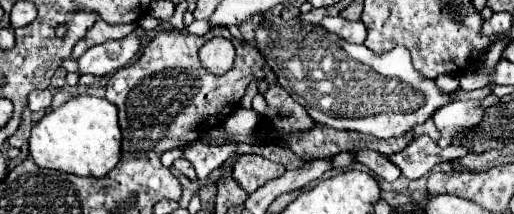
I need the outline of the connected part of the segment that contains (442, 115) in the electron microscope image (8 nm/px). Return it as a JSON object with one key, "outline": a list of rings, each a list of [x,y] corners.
{"outline":[[[486,96],[482,100],[468,100],[468,102],[452,102],[448,106],[442,106],[434,116],[434,124],[440,130],[444,146],[448,146],[460,132],[476,126],[488,106],[496,104],[496,96]]]}

